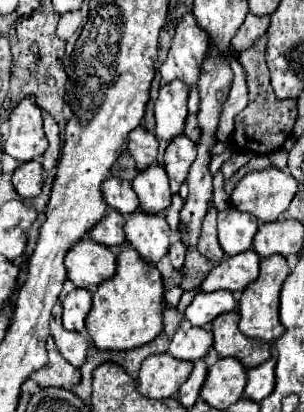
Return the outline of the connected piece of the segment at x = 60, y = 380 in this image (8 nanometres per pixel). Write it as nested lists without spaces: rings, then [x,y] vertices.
[[[48,339],[48,363],[34,371],[30,375],[32,381],[36,381],[40,387],[64,387],[70,389],[76,383],[80,383],[80,371],[76,367],[72,367],[62,355],[60,351],[56,351],[54,339]]]

